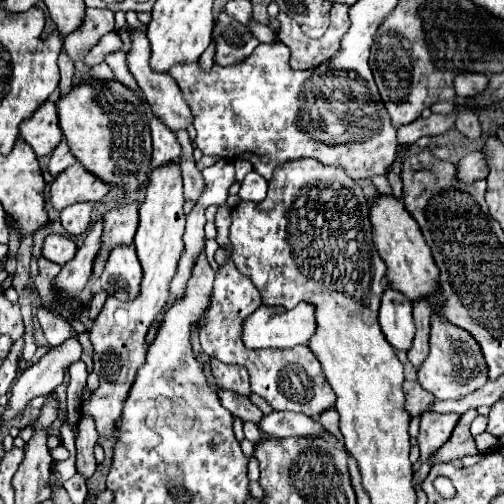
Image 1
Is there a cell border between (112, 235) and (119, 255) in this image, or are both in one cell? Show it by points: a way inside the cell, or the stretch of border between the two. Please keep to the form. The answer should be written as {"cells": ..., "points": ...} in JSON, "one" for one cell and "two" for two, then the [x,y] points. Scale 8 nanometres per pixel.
{"cells":"two","points":[[99,277],[99,275],[101,274],[101,269],[103,269],[105,264],[105,257],[108,257],[109,249],[112,249],[113,245],[133,244]]}

